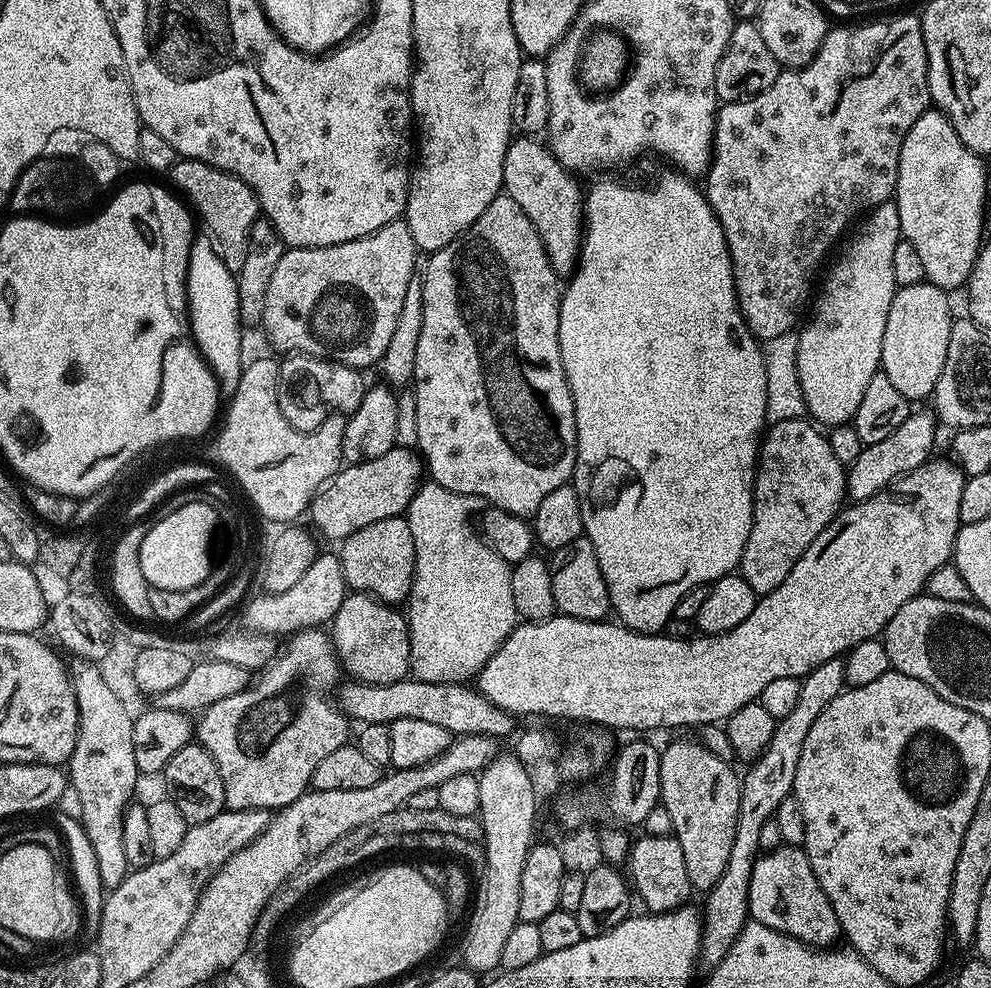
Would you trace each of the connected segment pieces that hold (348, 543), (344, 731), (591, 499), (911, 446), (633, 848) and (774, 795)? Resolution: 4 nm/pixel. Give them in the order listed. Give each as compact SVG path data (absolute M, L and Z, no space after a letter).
M404 516L370 522L370 526L362 526L362 530L347 536L339 548L344 582L351 591L365 592L393 606L403 605L407 601L412 589L416 559L414 537L410 535L410 526Z
M305 626L293 631L268 667L259 669L257 676L260 677L238 690L238 694L230 694L230 698L222 698L199 713L194 728L195 739L208 751L210 758L214 758L218 774L222 774L224 807L228 810L285 808L294 798L309 791L318 762L350 740L350 721L334 699L341 683L342 665L331 635L323 627Z
M675 171L668 173L657 182L653 188L635 188L632 184L623 184L620 180L596 180L592 189L587 189L584 201L584 234L580 242L580 259L575 272L563 285L560 297L560 317L558 318L558 342L562 354L562 366L568 379L568 385L574 398L574 410L576 411L576 471L574 473L574 487L578 494L578 502L582 506L582 522L584 523L583 535L594 546L598 554L598 566L602 566L602 578L606 578L606 586L612 603L611 611L616 612L615 619L623 627L631 628L634 632L647 632L660 634L676 615L678 602L690 590L694 590L699 584L711 585L724 576L735 573L740 566L742 550L746 546L746 538L750 538L752 529L752 487L756 481L756 462L760 454L760 442L766 431L766 366L764 365L764 350L761 341L752 335L742 318L740 303L736 297L736 283L734 282L734 270L730 250L726 246L726 234L722 234L722 226L710 206L707 195L695 188L689 177Z
M912 410L909 411L906 422L902 422L902 426L894 430L894 434L882 438L882 442L863 445L858 458L846 468L847 495L853 501L865 500L878 494L907 472L918 470L918 466L928 463L933 455L932 447L936 444L936 428L938 429L938 421L931 411Z
M641 835L639 839L631 841L626 861L626 876L639 903L641 900L648 907L645 909L652 914L673 912L674 909L687 905L688 895L693 895L694 889L686 874L686 858L682 858L682 846L676 841L675 835Z
M840 658L822 662L822 666L810 670L807 676L800 680L798 703L794 705L794 710L790 710L790 714L786 714L786 718L776 721L776 729L774 734L770 734L770 742L766 746L766 750L747 765L748 773L743 773L738 798L738 826L734 830L734 846L730 846L730 859L726 861L726 870L722 870L722 878L718 878L718 882L714 882L714 886L707 889L705 896L708 897L705 898L704 904L702 903L699 959L701 965L714 966L718 962L722 962L722 958L728 956L730 946L734 946L738 934L744 931L744 925L749 923L748 887L750 886L750 874L754 870L754 862L757 856L761 855L758 838L762 835L762 826L767 820L775 817L778 806L787 796L792 795L794 774L798 770L798 758L802 758L802 745L806 742L806 734L810 734L810 726L814 726L814 722L818 722L818 714L822 714L822 710L826 710L826 706L830 702L834 702L834 698L838 698L838 694L844 691L846 687L844 666L845 661Z

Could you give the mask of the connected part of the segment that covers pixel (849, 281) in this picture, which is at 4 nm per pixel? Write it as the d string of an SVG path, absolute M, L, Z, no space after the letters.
M895 203L878 205L859 224L860 229L851 233L852 241L839 249L840 257L831 261L832 269L824 280L824 289L821 292L819 289L815 297L812 317L810 312L808 325L806 320L798 332L798 380L802 382L802 398L807 415L820 426L855 421L870 378L881 371L882 334L886 334L886 317L890 315L890 302L894 302L897 290L894 246L898 246L902 237Z

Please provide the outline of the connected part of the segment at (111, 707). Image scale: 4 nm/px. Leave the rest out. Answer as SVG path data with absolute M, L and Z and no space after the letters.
M81 659L75 663L71 665L70 675L80 721L74 754L66 765L66 775L71 791L76 791L76 800L80 803L78 819L84 825L98 858L99 877L105 889L111 890L117 888L130 871L122 847L122 818L133 799L132 791L138 779L132 737L134 716L128 713L119 694L104 681L95 663Z

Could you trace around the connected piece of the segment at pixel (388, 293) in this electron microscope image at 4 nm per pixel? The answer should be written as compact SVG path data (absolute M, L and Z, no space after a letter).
M403 219L390 222L370 235L350 242L342 242L334 246L321 248L288 248L278 258L278 267L270 277L270 286L266 289L266 306L262 310L262 329L268 335L268 340L280 351L280 354L299 354L301 356L316 356L320 360L332 360L336 364L345 364L351 368L368 370L368 367L379 365L386 354L386 346L390 346L390 337L394 335L394 326L398 326L398 314L402 314L402 302L406 302L406 286L410 286L410 278L417 275L416 256L418 249L410 234L407 223Z

